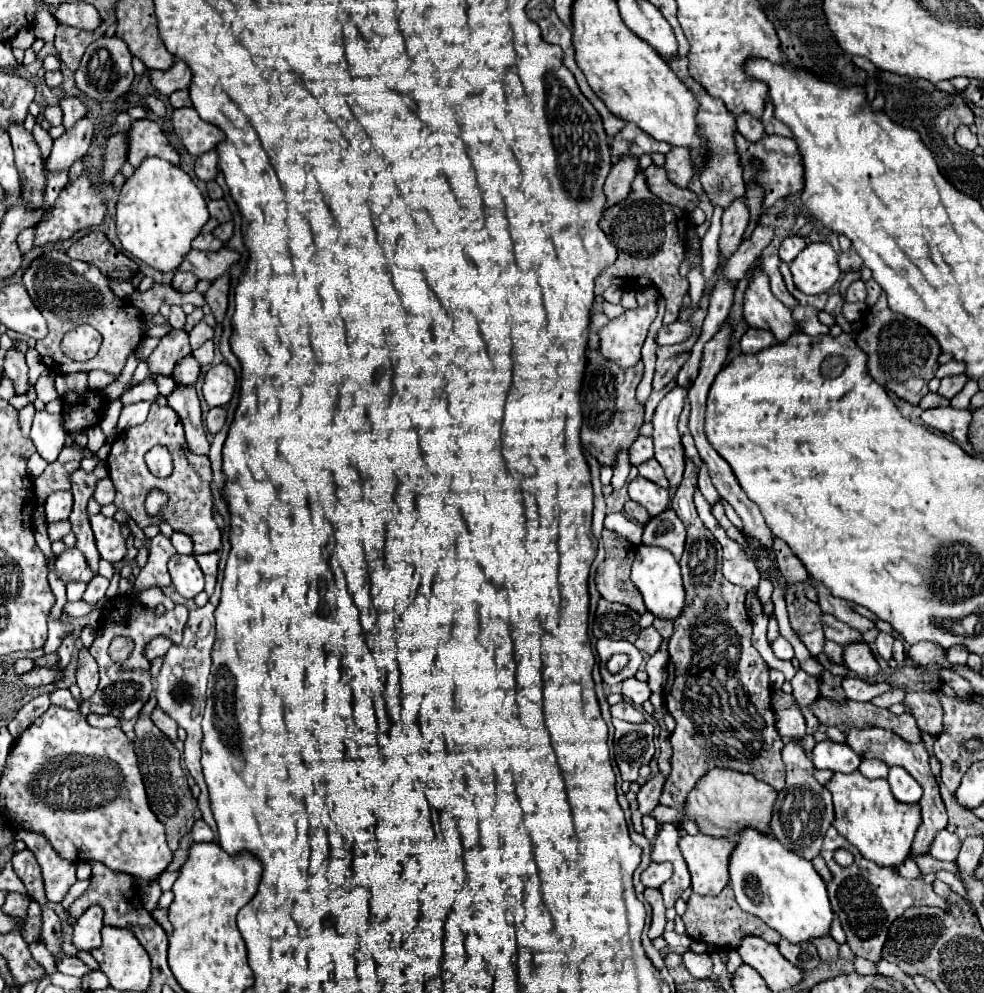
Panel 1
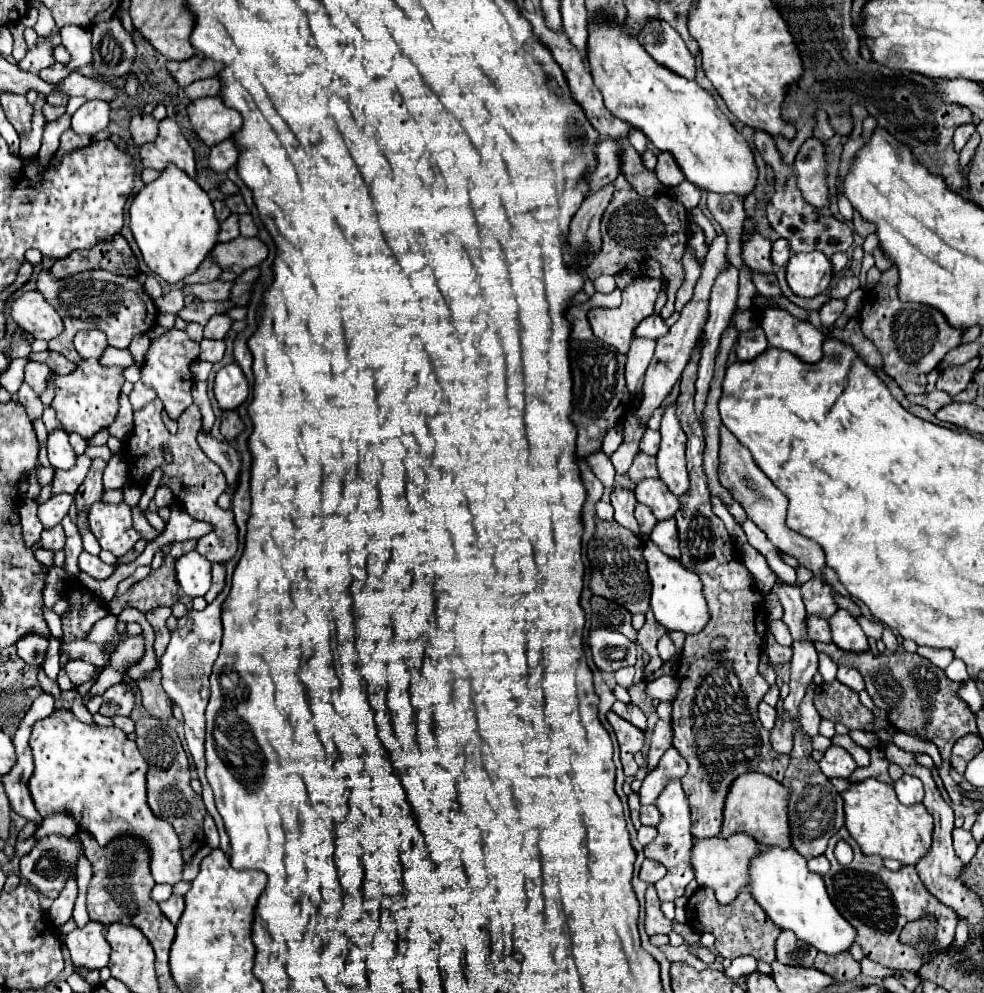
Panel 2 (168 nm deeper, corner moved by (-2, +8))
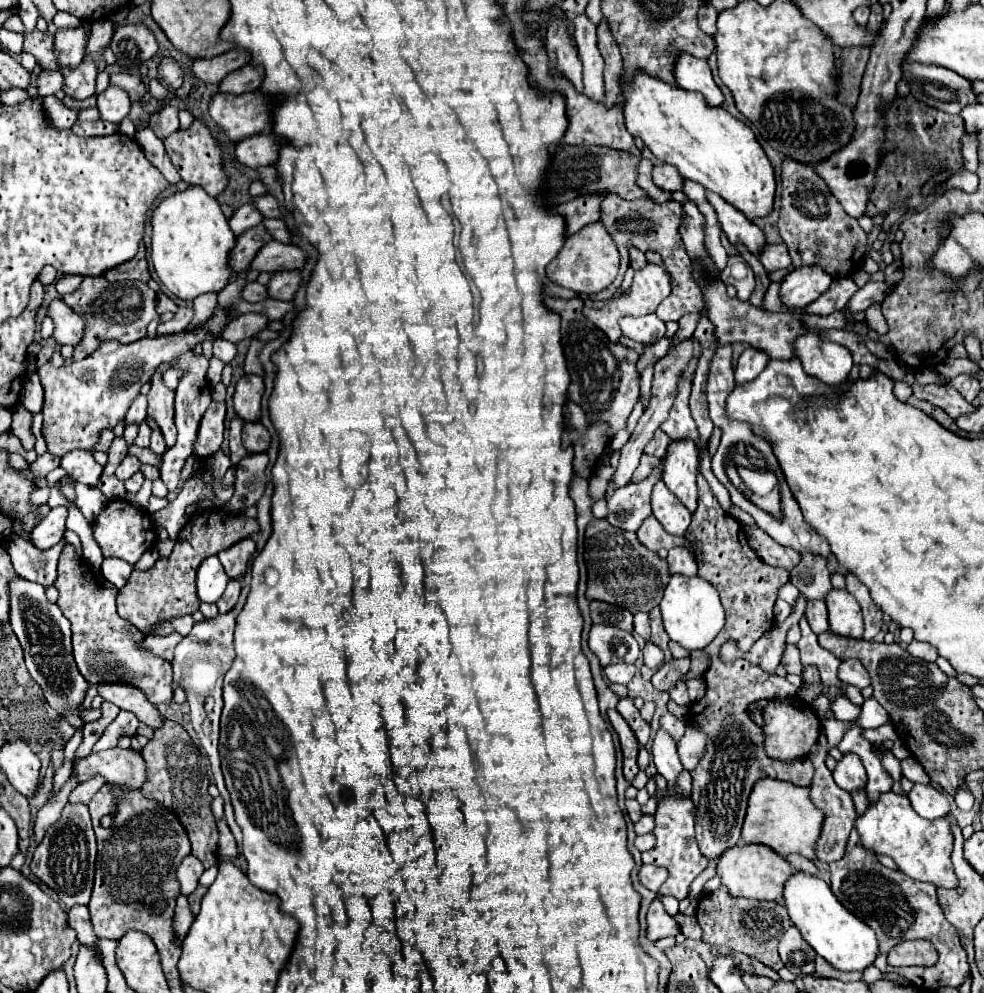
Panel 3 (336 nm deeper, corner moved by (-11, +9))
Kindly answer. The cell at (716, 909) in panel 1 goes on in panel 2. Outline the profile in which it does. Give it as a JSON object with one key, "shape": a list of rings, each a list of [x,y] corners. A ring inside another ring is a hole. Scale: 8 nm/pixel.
{"shape":[[[696,889],[696,893],[686,903],[686,921],[698,933],[712,933],[716,937],[714,947],[722,957],[736,959],[740,955],[752,955],[756,959],[764,959],[766,963],[774,961],[774,941],[780,929],[768,919],[760,905],[754,903],[748,889],[738,893],[730,905],[720,905],[712,889]]]}

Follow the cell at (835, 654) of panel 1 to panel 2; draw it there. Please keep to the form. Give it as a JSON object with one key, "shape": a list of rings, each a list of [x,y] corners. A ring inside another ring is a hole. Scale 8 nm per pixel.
{"shape":[[[808,617],[808,633],[812,641],[822,641],[822,643],[832,643],[832,633],[830,633],[830,623],[822,617]]]}

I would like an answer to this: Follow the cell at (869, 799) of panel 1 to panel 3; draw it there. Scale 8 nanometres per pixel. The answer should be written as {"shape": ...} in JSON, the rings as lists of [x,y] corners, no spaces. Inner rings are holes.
{"shape":[[[895,792],[881,794],[881,798],[867,808],[863,816],[857,818],[855,828],[861,836],[865,848],[875,854],[891,856],[899,868],[899,872],[907,874],[919,882],[931,882],[939,888],[957,888],[957,876],[951,864],[953,852],[953,834],[947,818],[939,820],[923,820],[911,808],[909,798],[899,796]]]}

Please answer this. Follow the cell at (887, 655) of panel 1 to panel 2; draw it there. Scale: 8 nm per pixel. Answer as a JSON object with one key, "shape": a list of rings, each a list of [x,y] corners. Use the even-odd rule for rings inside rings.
{"shape":[[[860,617],[860,619],[858,619],[858,623],[860,623],[860,627],[864,629],[864,633],[866,633],[868,637],[872,637],[872,639],[880,641],[882,631],[884,631],[884,625],[882,625],[880,621],[874,621],[874,619],[868,619],[868,617]]]}

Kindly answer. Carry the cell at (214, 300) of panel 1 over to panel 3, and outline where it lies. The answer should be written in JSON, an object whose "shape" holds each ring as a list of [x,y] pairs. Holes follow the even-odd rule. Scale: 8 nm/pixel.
{"shape":[[[293,270],[293,272],[275,272],[271,276],[269,282],[269,298],[277,298],[277,300],[293,300],[293,296],[297,294],[301,286],[301,272]]]}

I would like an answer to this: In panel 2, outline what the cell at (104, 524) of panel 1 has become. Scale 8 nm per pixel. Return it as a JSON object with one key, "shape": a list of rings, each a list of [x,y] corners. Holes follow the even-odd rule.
{"shape":[[[94,503],[88,513],[90,531],[96,535],[100,547],[114,553],[116,557],[126,555],[140,539],[132,527],[132,511],[126,503]]]}

